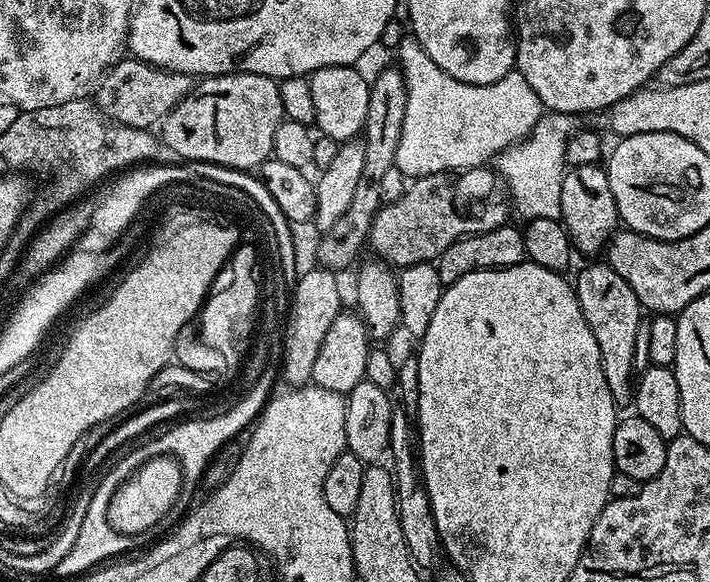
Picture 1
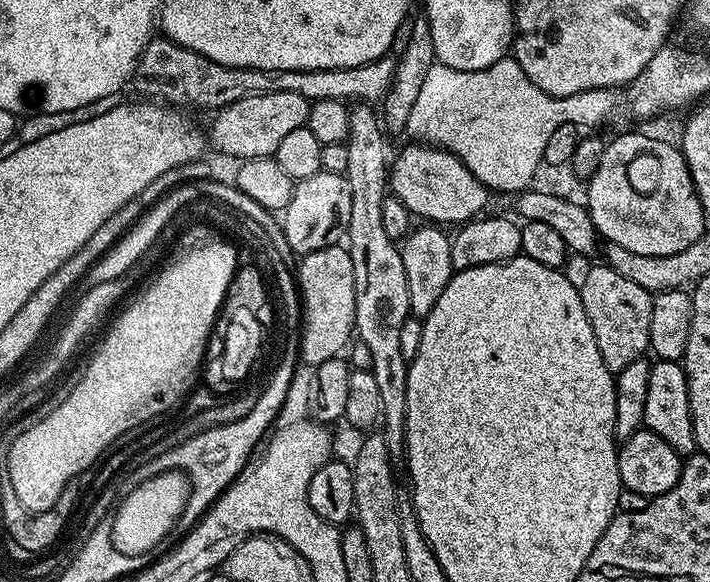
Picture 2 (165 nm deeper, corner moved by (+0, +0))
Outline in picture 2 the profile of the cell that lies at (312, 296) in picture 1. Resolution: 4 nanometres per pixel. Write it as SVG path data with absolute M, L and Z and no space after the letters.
M332 244L329 248L307 253L298 264L298 289L302 301L299 359L309 366L337 359L343 353L340 351L349 347L356 327L354 262L347 247Z

